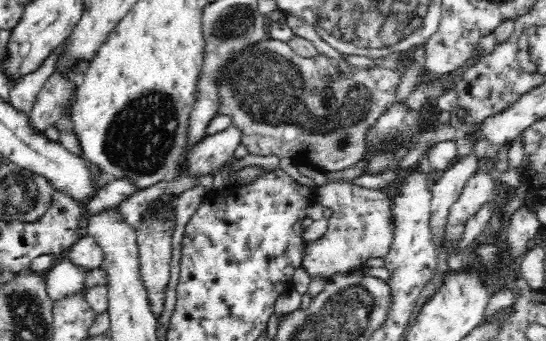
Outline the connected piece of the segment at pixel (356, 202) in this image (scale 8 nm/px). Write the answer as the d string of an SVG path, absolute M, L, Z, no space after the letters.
M328 181L322 187L315 187L314 200L332 209L328 228L318 241L308 243L303 255L302 265L307 267L311 277L321 275L328 278L336 272L352 271L365 264L372 257L382 257L386 260L393 243L392 217L388 209L388 193L381 190L358 187L350 181Z

